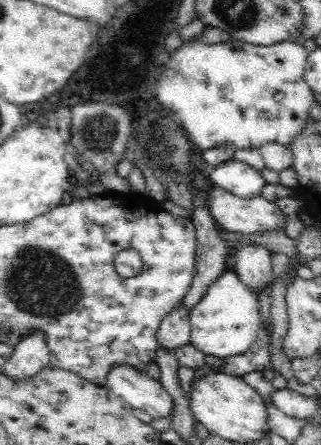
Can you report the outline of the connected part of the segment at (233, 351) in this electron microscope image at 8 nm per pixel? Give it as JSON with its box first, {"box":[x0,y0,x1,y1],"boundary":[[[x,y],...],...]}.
{"box":[189,267,263,358],"boundary":[[[230,267],[208,288],[200,301],[189,310],[190,342],[205,355],[228,358],[244,354],[254,342],[263,320],[259,314],[257,296]]]}

